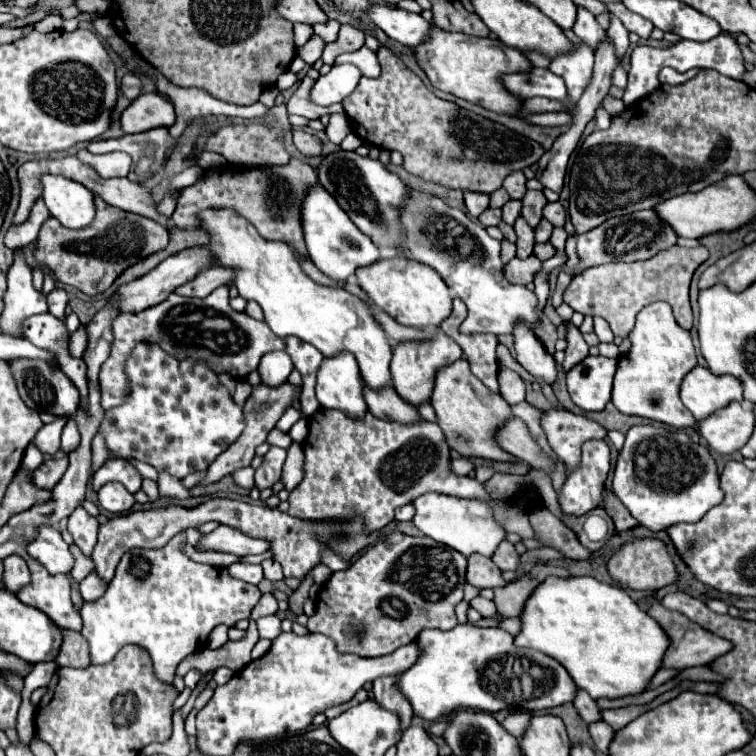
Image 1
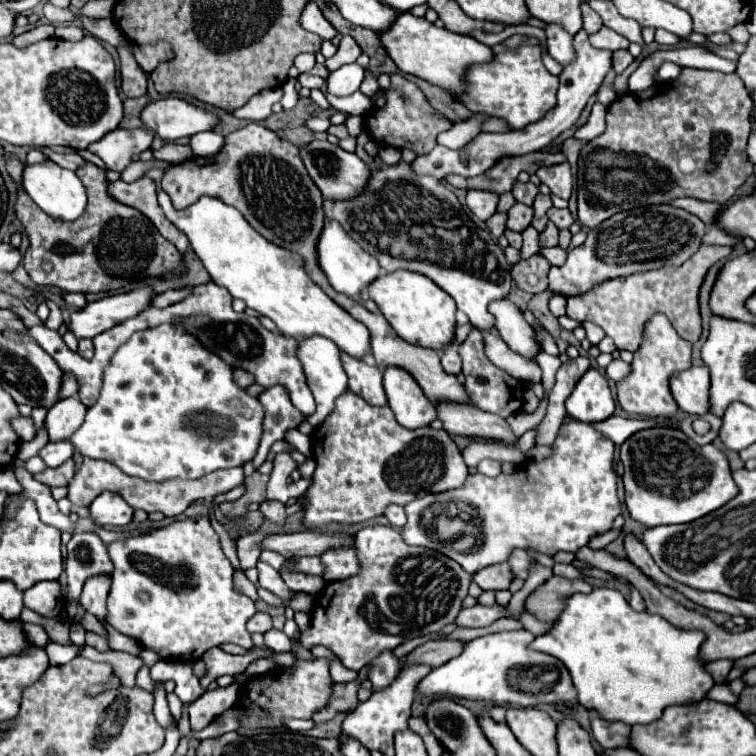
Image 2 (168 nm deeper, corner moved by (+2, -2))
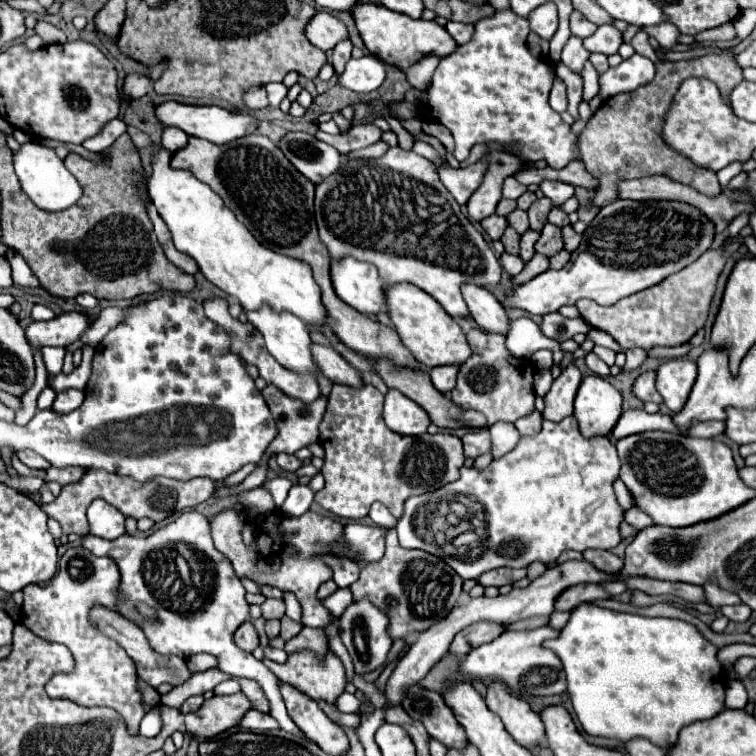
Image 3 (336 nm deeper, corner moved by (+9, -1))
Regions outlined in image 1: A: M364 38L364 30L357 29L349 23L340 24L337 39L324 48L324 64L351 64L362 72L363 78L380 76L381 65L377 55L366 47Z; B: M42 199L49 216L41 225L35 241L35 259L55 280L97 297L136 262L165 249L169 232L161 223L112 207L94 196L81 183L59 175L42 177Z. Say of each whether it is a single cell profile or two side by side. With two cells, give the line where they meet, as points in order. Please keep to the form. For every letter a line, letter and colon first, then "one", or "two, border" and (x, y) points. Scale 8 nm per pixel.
A: two, border (364, 45), (355, 50), (341, 53), (334, 60), (335, 63)
B: two, border (95, 196), (95, 214), (91, 223), (86, 226), (67, 229), (54, 217), (49, 216)

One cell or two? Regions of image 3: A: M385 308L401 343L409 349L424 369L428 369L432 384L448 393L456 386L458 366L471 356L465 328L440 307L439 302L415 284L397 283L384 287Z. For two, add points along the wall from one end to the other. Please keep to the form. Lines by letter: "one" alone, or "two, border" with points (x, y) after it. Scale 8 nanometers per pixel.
A: two, border (457, 366), (449, 363), (433, 366), (429, 370)

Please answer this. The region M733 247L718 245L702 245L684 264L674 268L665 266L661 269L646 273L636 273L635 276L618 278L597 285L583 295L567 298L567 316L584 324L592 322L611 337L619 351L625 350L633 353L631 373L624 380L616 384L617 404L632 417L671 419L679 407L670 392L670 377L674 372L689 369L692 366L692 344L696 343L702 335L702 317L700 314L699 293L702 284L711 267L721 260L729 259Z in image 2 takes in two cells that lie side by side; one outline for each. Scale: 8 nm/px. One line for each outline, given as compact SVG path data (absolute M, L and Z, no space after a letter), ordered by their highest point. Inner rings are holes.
M702 245L684 264L674 268L665 266L635 276L618 278L597 285L583 295L567 298L567 316L584 324L592 322L611 337L619 351L631 353L641 349L645 325L657 313L662 313L674 327L675 333L690 344L696 343L702 335L702 317L700 314L699 293L711 267L721 260L729 259L733 247Z
M662 313L652 316L645 325L641 349L635 352L631 363L631 373L616 384L617 404L632 417L671 419L679 407L670 392L670 377L674 372L692 366L692 344L675 333L674 327Z

